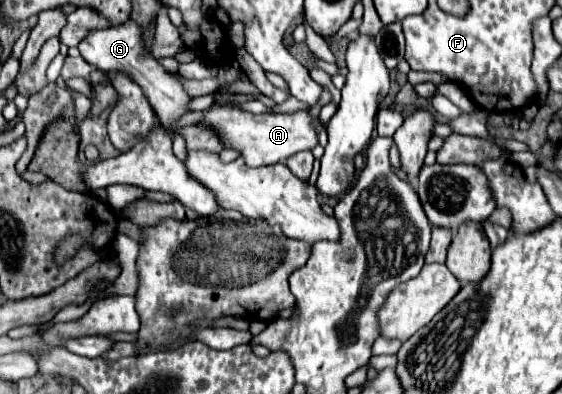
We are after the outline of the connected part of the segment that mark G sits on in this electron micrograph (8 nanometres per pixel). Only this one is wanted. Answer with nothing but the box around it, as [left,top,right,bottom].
[79,20,189,130]

